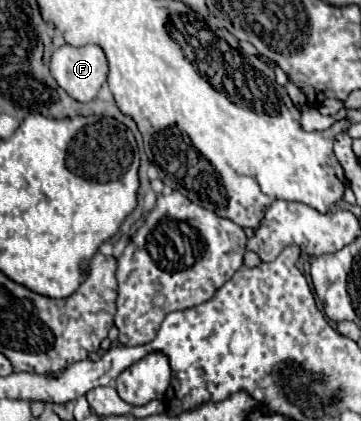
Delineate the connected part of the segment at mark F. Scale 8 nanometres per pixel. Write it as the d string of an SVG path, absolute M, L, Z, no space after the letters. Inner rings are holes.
M61 46L49 64L51 76L75 100L91 102L107 78L107 58L99 46Z

